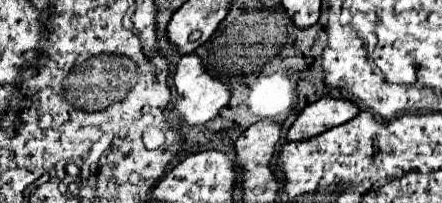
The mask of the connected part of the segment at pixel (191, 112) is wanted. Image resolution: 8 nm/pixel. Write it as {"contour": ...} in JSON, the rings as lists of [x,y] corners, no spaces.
{"contour":[[[191,53],[191,55],[185,55],[179,59],[177,67],[175,67],[175,73],[173,73],[173,85],[175,85],[175,91],[177,91],[177,101],[175,101],[175,107],[173,107],[173,113],[181,119],[181,123],[187,123],[187,125],[205,125],[207,121],[211,121],[219,109],[229,101],[229,87],[217,79],[213,79],[201,65],[201,59]]]}

